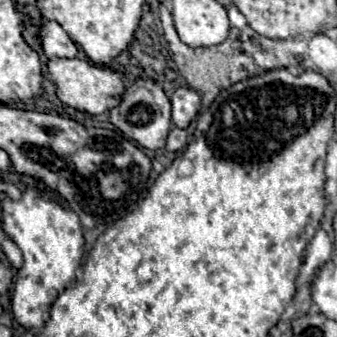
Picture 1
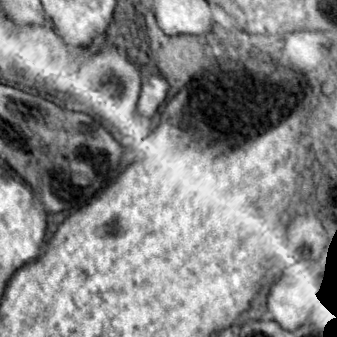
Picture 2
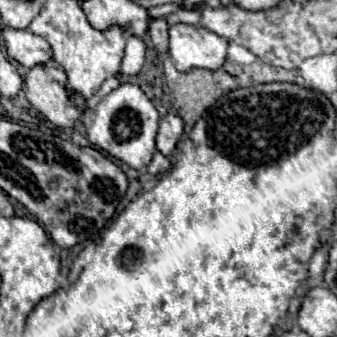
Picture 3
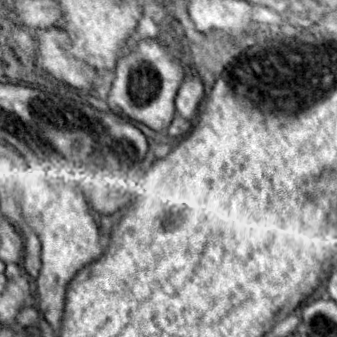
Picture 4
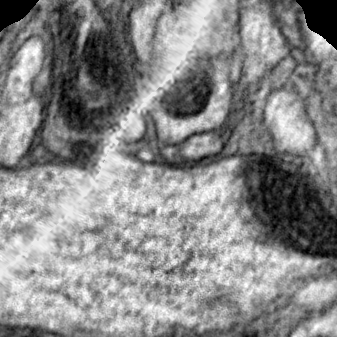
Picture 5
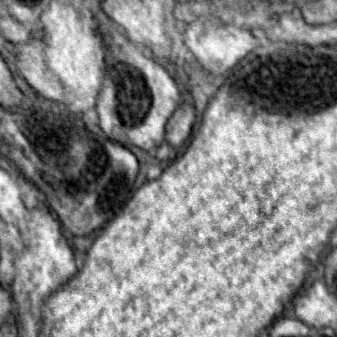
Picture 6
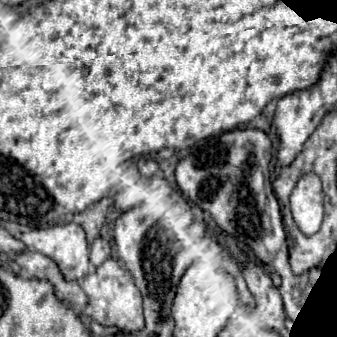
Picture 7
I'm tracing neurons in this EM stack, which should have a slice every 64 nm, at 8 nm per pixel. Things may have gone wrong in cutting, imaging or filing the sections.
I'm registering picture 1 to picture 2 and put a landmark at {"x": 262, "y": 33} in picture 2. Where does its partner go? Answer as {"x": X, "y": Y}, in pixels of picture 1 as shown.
{"x": 285, "y": 36}

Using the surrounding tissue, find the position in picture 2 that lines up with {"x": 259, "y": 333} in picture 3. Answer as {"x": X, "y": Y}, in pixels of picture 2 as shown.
{"x": 227, "y": 318}

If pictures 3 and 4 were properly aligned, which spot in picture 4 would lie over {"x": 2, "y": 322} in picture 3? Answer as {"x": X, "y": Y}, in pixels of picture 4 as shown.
{"x": 43, "y": 289}

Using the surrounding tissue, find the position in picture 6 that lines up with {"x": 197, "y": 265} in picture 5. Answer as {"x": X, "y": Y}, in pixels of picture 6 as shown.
{"x": 270, "y": 200}

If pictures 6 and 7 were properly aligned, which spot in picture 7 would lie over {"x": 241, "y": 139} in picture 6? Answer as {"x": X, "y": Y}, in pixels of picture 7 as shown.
{"x": 83, "y": 157}

